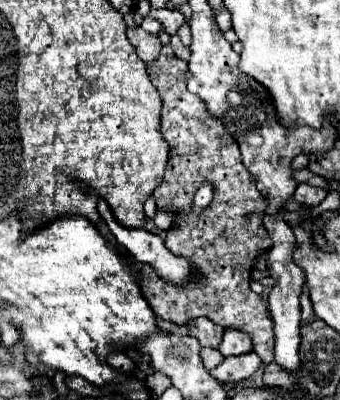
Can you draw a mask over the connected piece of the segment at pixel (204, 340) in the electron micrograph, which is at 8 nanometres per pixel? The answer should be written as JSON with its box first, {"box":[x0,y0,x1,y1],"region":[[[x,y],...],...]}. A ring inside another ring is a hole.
{"box":[186,318,224,348],"region":[[[194,318],[192,322],[186,322],[186,326],[188,326],[188,334],[200,340],[200,346],[218,348],[218,344],[222,342],[224,328],[216,326],[208,318]]]}

